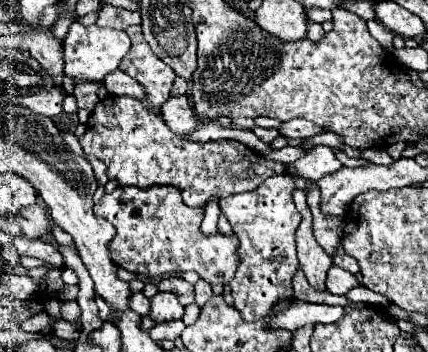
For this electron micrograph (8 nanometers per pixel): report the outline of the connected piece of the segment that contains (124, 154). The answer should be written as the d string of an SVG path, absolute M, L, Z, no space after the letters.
M141 26L127 28L133 42L119 70L135 78L145 88L145 100L127 96L109 96L101 100L87 122L87 132L79 138L85 154L93 154L107 164L109 178L119 180L121 186L149 188L153 184L173 184L183 192L191 208L203 208L211 196L229 196L237 192L255 190L265 178L283 172L283 164L265 160L247 146L235 140L191 142L175 136L161 118L161 106L171 96L175 72L159 60L141 34Z

